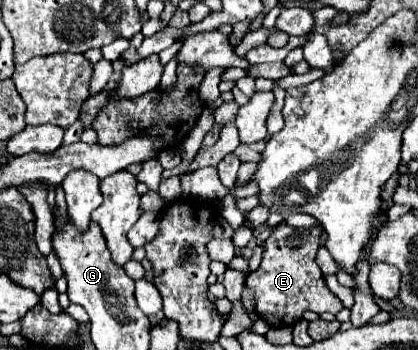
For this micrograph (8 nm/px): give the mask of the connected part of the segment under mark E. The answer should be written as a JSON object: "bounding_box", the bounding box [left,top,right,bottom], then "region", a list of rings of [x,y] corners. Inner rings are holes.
{"bounding_box":[245,222,343,326],"region":[[[285,222],[273,228],[271,236],[263,244],[263,258],[255,272],[245,278],[245,284],[253,288],[257,298],[257,314],[269,322],[269,326],[293,326],[301,320],[305,310],[323,314],[337,314],[343,304],[325,286],[323,274],[315,264],[317,248],[321,246],[321,226],[293,228]]]}

